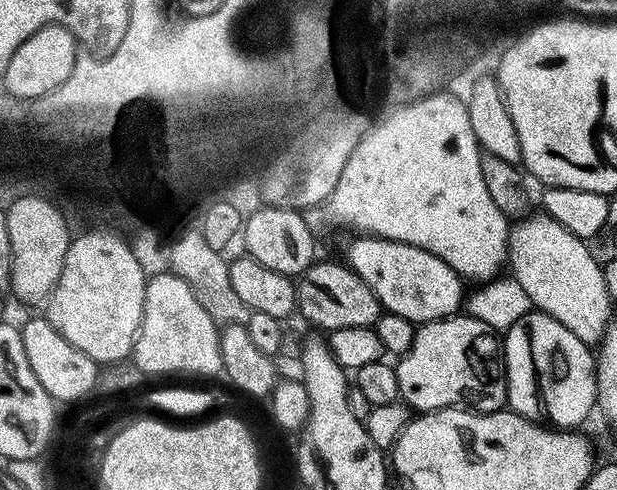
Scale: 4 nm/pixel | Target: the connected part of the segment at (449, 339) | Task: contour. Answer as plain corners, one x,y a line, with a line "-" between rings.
466,312
422,323
409,352
402,354
394,367
399,397
412,411
464,406
488,414
507,406
507,364
500,335

